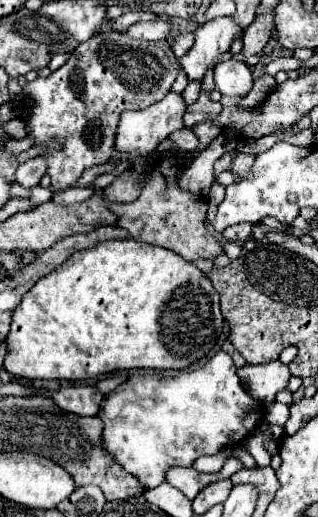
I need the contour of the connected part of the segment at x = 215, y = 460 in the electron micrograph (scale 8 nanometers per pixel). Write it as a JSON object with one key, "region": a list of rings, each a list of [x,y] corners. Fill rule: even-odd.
{"region":[[[222,448],[220,452],[212,454],[212,456],[200,456],[192,466],[198,470],[198,472],[208,472],[208,474],[214,474],[222,468],[222,464],[226,462],[226,458],[232,454],[232,448]]]}

